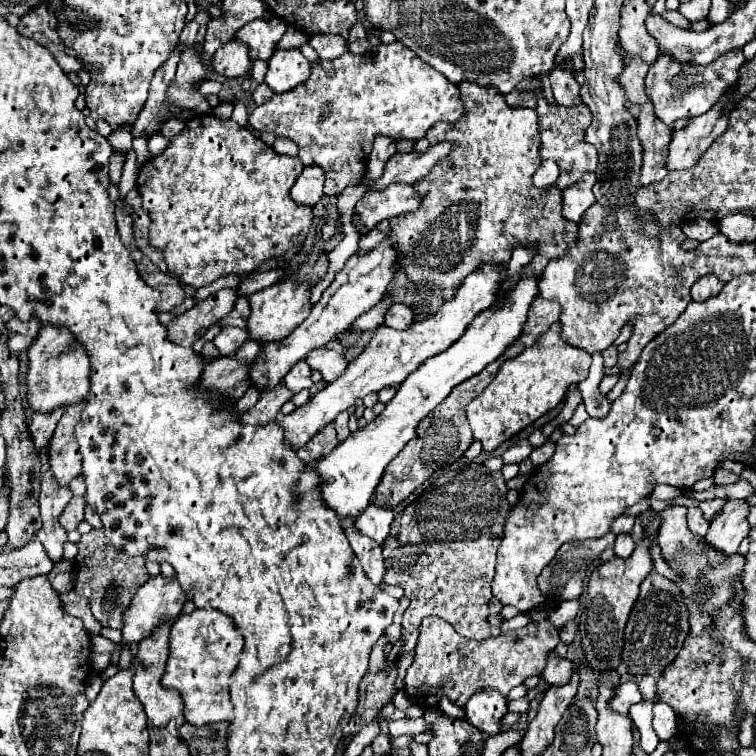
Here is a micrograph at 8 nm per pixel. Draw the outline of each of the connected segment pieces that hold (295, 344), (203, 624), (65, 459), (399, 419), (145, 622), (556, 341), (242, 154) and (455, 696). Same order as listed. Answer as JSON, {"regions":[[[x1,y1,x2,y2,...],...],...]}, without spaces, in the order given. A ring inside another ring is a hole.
{"regions":[[[388,239,382,241,376,249,372,249,372,253,354,253,346,261,346,267,336,275,332,285,322,293,322,299,316,305,312,305,312,311,304,319,304,323,300,323,284,341,268,343,264,347,264,351,256,357,256,367,252,367,252,371,250,371,252,383,260,389,274,387,276,383,280,383,284,373,288,373,288,369,296,361,304,359,312,349,326,345,334,335,346,331,358,315,362,315,370,307,374,307,382,299,382,293,386,291,388,283,392,281,396,259,398,259,398,255],[264,369,268,371,268,375,262,373],[264,377,268,377,268,381]],[[196,609,188,615,180,615,170,629,170,657,166,661,166,671,162,675,162,685,168,689,178,689,184,699,184,719,190,725,202,727,214,721,230,721,234,717,234,709,228,693,228,679,234,673,244,647,244,637,236,629,234,619,216,609]],[[80,405,66,409,48,445,48,465,60,487,66,487,74,477,80,475,82,469,80,451,76,449,76,441,72,441,72,429,76,427,76,421,80,421]],[[526,277,516,283,516,289,508,293,504,305,492,305,486,309,472,325,468,325,466,333,444,353,430,357,416,373,408,375,408,379,398,387,394,399,386,405,386,409,364,429,358,429,348,437,348,441,340,443,328,457,322,457,314,463,316,471,324,479,322,493,324,501,330,509,334,509,340,517,358,517,360,509,372,501,374,489,382,479,386,465,404,449,404,445,416,435,418,423,444,399,448,393,468,377,474,377,484,369,490,361,500,357,504,349,522,333,522,325,526,321,528,307,538,293,536,277]],[[162,575,160,577,152,577,146,585,142,585,138,589,138,593,134,595,130,607,126,609,124,613,124,627,122,627,122,643,126,645,132,645,136,647,142,639,150,637,154,633,156,627,160,627,162,623,166,621,174,621,180,611,182,611,182,605,188,601,186,593,180,589,180,583,174,579,174,581,168,581,164,579]],[[554,323,532,347,526,347,520,357,508,359,498,369,492,383,468,403,466,413,474,433,484,451,494,451,500,443,528,427,532,421,554,409,566,395,570,385,576,385,588,377,590,353,568,345,562,337,560,323]],[[214,113,194,115,178,135,170,137,168,147,160,155,148,159,138,169,136,189,142,195,144,209,152,217,150,245,166,249,168,269,192,287,210,285,230,273,250,273,262,261,276,255,290,259,300,251,312,225,312,207,296,205,288,197,288,189,302,169,304,165,298,157,276,153,236,121,224,121]],[[424,617,420,623,416,655,406,671,404,691,418,707,436,707,442,695,446,695,458,707,464,707,464,701,468,701,468,697,482,687,498,687,500,693,508,695,508,691,516,685,522,685,524,679,542,673,544,657,558,643,558,629,554,629,550,621,530,623,498,637,472,641,458,635,444,619]]]}

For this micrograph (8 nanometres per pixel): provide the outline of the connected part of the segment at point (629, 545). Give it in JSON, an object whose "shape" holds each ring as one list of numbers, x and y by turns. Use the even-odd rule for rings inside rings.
{"shape":[[616,535,616,543,614,543,614,553,618,557,630,557,630,553,634,551,634,541,632,535]]}

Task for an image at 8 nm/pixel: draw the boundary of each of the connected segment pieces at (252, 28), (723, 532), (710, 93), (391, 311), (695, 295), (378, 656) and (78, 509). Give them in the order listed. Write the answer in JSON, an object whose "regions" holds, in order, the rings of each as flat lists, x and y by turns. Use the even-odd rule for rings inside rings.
{"regions":[[[274,17,270,21,254,19,236,33,236,39,250,47,250,59,268,61,268,57,276,49,276,43,284,33,286,33,286,23,280,17]],[[726,499,720,513,710,519,706,541,724,553,736,553,742,539,748,537,752,529,748,513,750,505,746,499]],[[730,51,720,55,710,65,696,65,688,61,680,63,672,55,662,53,646,75,646,95,654,105,656,117,662,119,668,127,672,127,676,119,696,117,710,111,710,107,718,101,718,97,738,81,740,67,746,63,746,57,736,55,738,51]],[[390,305,384,315,384,325,392,329,408,329,408,323,412,323,412,311,406,305]],[[704,275,700,277,694,285,692,285,692,301,704,301,712,295,718,295,722,291,724,283,720,283,718,277,712,277,712,275]],[[384,637,374,645,372,653,370,653,370,665,368,665,368,673,378,673,384,669,386,663,386,653,384,653]],[[74,497,74,499,66,505,64,513,60,515,60,525,62,525,66,531,76,529,78,523,84,519,84,507,86,507,84,497]]]}

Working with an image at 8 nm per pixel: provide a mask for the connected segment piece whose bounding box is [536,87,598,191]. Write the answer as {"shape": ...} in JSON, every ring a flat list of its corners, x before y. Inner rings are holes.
{"shape":[[538,87,536,89,536,111,540,113,540,137,542,137,542,145,540,145,540,159,554,159,560,167,560,177,556,187,562,191,566,187,570,187,572,183,576,183,584,173,594,171,598,167,598,151,594,145,584,141,584,133,588,129,588,125,592,123,592,113,588,109,588,105,580,103,580,105,572,105,572,107,564,107,558,103,548,103,548,99,544,97,544,89]]}

